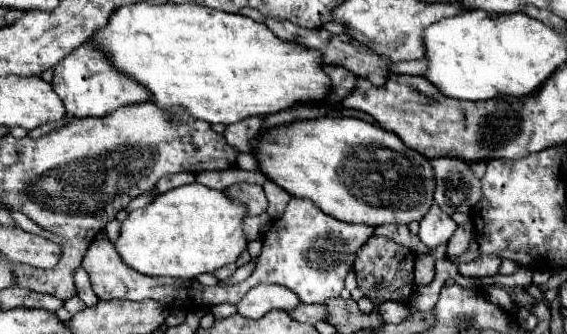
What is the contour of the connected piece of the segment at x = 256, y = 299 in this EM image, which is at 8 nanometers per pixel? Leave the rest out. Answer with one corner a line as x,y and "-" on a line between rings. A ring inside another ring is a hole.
255,286
251,288
245,298
237,304
237,312
245,318
261,318
269,310
291,310
299,304
299,298
295,292
291,292
285,286

